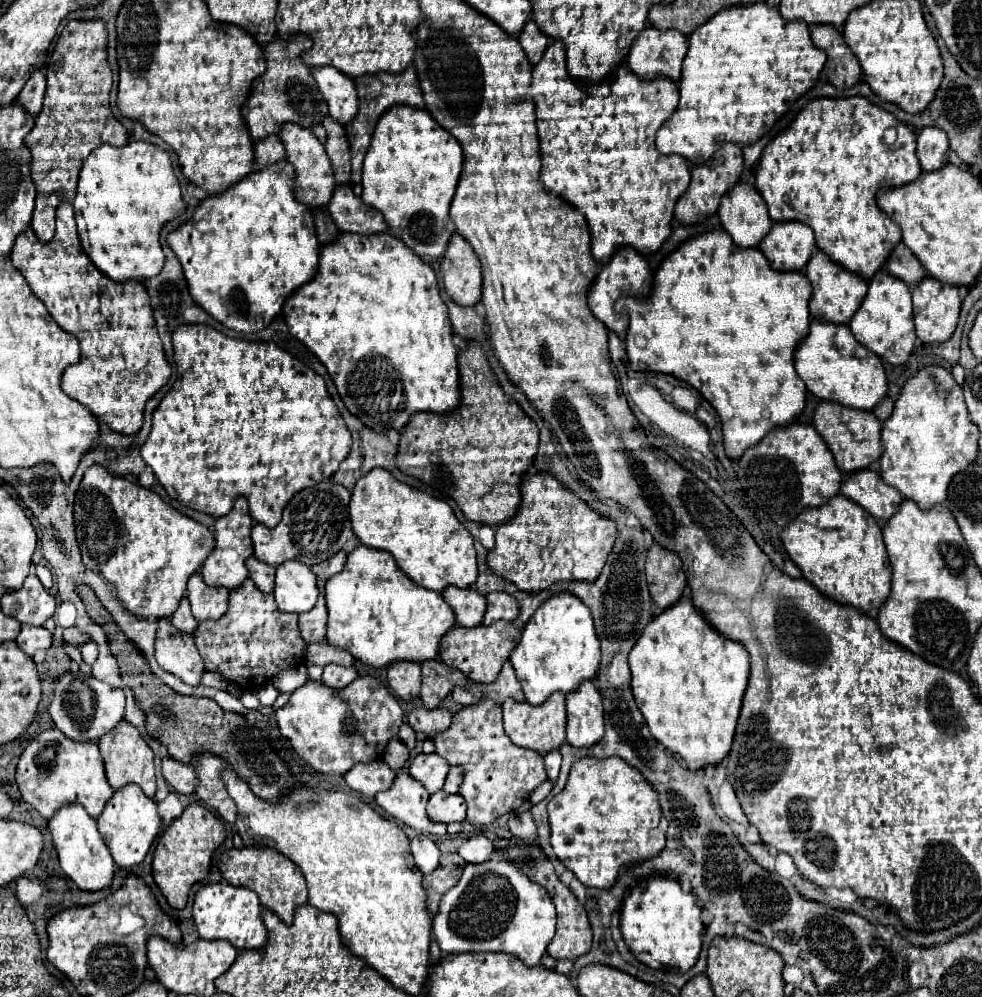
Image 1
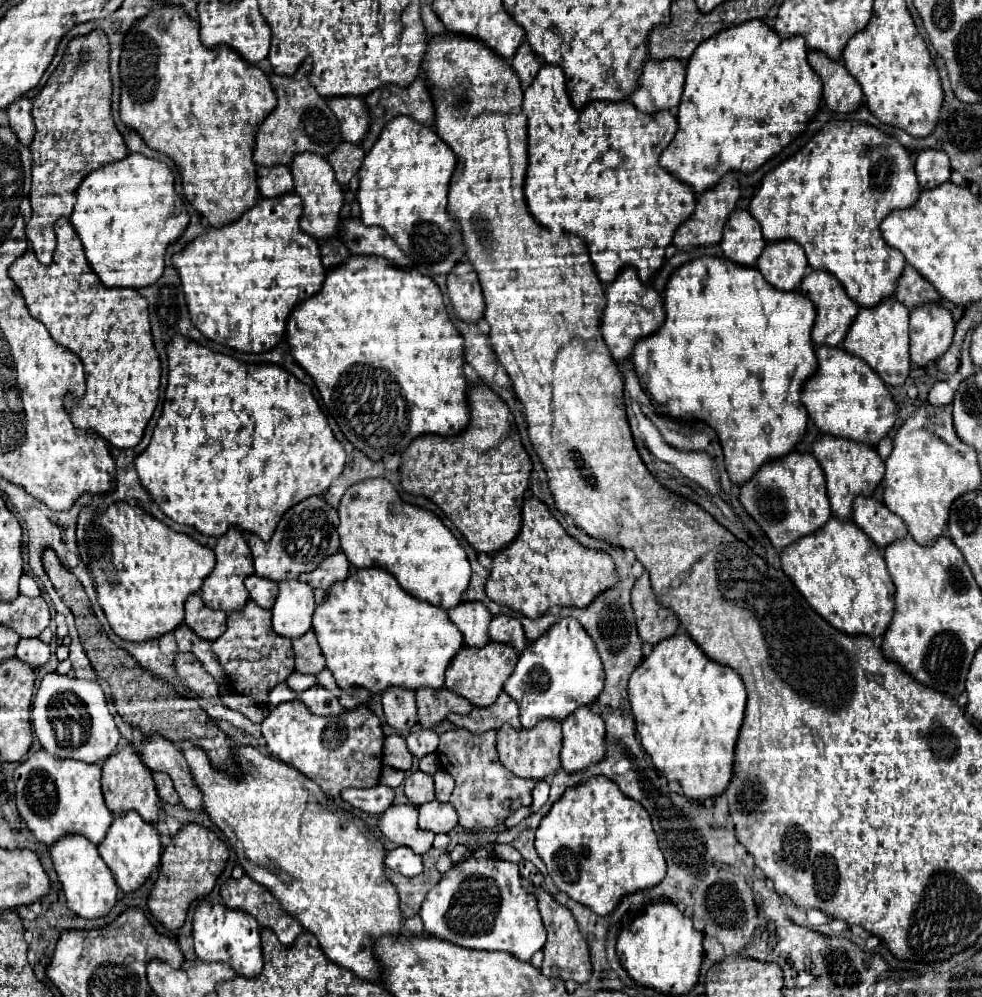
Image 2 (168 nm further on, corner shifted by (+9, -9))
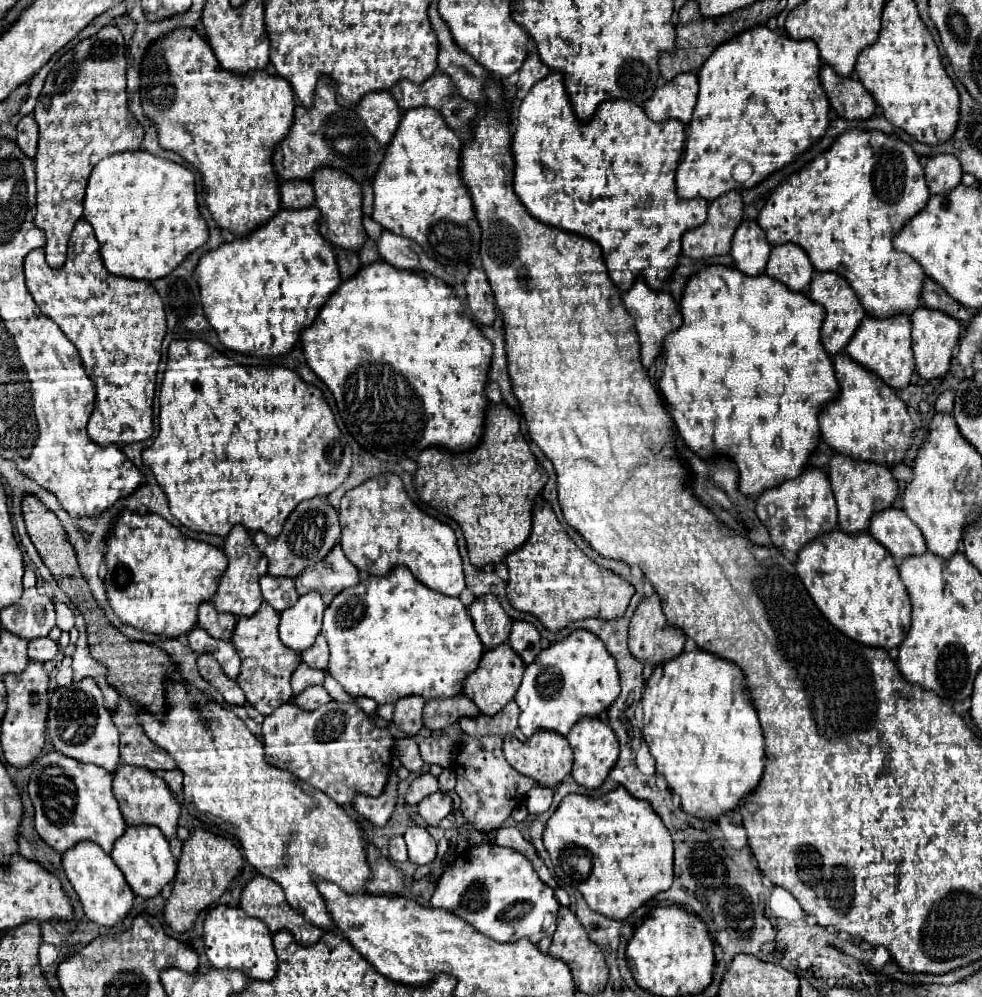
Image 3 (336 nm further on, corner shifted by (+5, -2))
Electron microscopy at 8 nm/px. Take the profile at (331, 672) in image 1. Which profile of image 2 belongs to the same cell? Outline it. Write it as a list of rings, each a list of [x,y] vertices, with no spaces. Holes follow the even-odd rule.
[[[319,685],[303,691],[297,699],[305,703],[307,709],[315,715],[339,715],[341,711],[345,711],[333,693]]]

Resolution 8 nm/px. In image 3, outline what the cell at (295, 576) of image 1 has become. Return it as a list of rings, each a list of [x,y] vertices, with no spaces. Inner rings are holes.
[[[317,592],[299,596],[299,600],[281,612],[279,636],[281,642],[297,652],[303,652],[315,642],[315,636],[321,630],[325,604]]]

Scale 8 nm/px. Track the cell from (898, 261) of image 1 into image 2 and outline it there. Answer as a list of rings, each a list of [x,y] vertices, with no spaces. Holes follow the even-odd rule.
[[[911,265],[905,267],[899,279],[895,299],[903,303],[907,309],[913,309],[925,303],[941,303],[941,295],[935,291],[935,287],[929,281],[925,281]]]

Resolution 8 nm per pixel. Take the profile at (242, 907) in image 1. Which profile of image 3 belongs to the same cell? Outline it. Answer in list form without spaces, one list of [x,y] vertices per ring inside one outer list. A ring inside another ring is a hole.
[[[217,904],[207,912],[203,930],[205,954],[215,968],[237,968],[249,980],[271,980],[275,976],[277,956],[271,942],[273,934],[259,918],[249,918],[241,908]]]

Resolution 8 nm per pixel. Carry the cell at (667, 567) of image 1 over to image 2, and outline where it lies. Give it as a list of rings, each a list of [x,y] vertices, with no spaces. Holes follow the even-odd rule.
[[[643,573],[641,579],[637,579],[633,593],[631,593],[631,607],[635,613],[637,631],[643,643],[657,645],[663,639],[669,639],[679,629],[679,619],[665,607],[661,607],[655,601],[655,595],[651,591],[649,575]]]

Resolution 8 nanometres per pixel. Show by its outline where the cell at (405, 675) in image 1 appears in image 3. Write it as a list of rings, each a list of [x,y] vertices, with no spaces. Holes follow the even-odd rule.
[[[405,696],[395,704],[395,712],[393,712],[393,722],[399,730],[403,730],[405,734],[413,736],[419,732],[421,724],[421,712],[423,712],[423,704],[425,700],[421,696]]]

